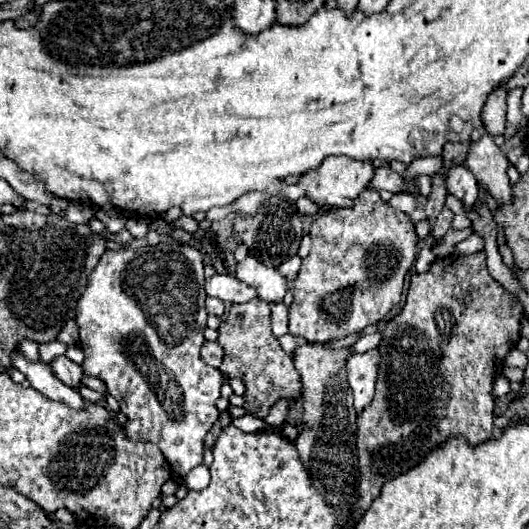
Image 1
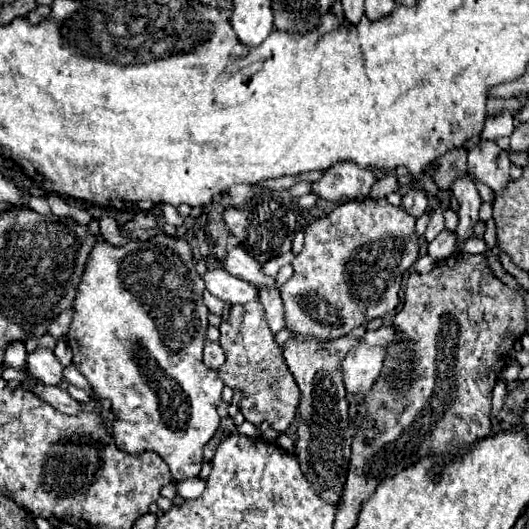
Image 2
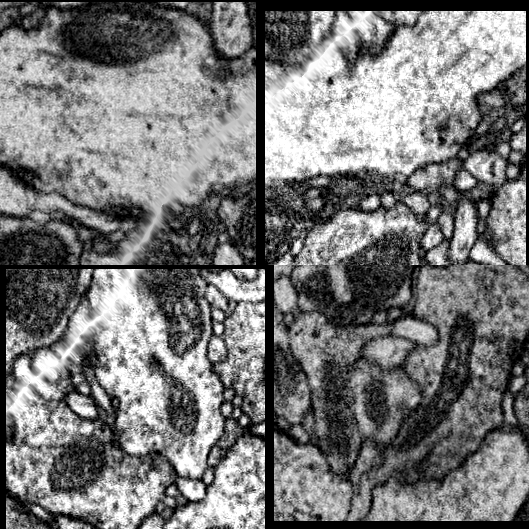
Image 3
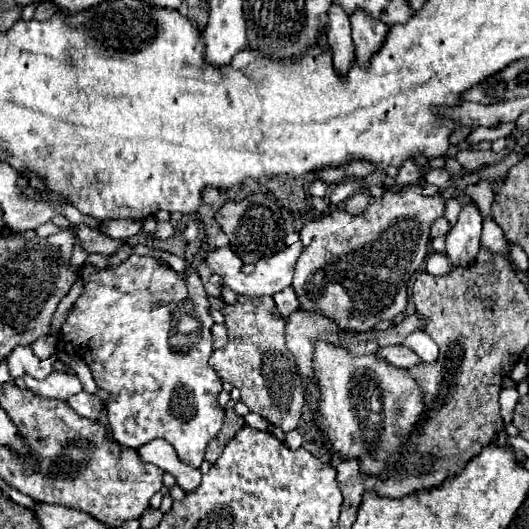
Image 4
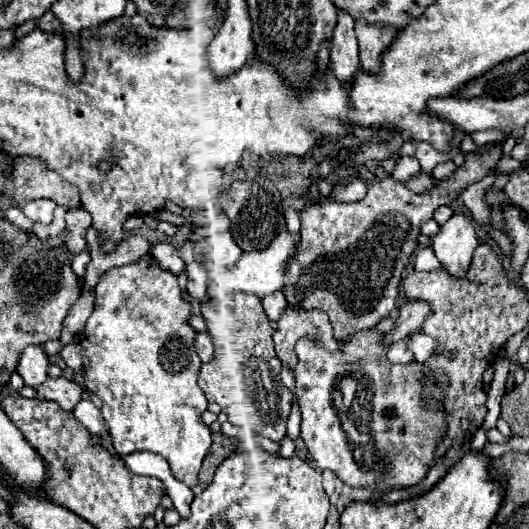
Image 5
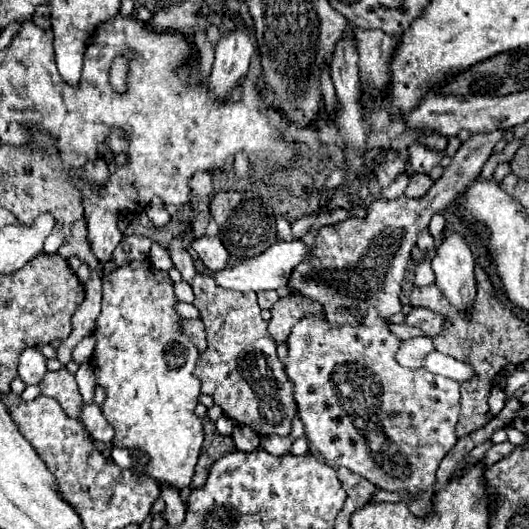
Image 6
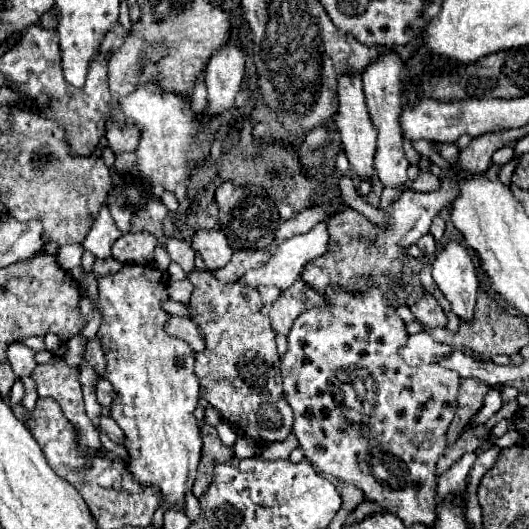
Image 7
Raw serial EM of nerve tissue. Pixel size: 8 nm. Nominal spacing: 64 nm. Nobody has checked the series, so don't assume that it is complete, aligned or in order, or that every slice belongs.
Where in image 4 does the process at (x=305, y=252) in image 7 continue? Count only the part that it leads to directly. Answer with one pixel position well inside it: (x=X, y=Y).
(x=273, y=275)

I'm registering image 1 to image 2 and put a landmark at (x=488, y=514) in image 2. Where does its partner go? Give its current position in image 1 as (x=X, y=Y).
(x=493, y=523)

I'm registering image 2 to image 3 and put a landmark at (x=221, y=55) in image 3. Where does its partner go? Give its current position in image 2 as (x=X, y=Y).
(x=239, y=51)

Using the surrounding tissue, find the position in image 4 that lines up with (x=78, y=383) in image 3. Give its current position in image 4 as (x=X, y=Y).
(x=70, y=379)

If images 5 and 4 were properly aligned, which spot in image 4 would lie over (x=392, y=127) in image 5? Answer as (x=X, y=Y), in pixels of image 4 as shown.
(x=388, y=137)

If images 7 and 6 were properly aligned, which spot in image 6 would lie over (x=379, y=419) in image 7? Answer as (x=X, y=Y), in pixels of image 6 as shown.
(x=382, y=415)

